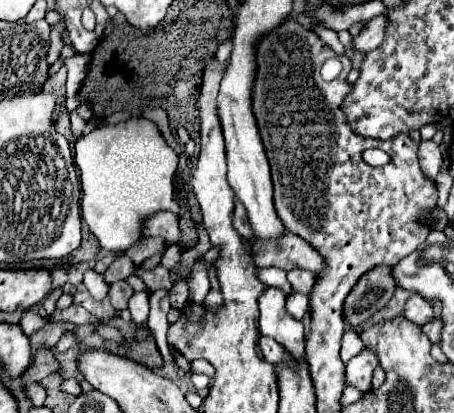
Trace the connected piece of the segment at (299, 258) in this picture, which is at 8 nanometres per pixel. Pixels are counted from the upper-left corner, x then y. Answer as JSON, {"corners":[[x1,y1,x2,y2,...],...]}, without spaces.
{"corners":[[285,232,285,238,281,238,281,246,277,250,269,250,269,246,257,246,253,244,253,260,257,266,277,266,283,270,309,270,313,274,323,274,327,268,327,262,309,246,303,238,297,238,295,234]]}

